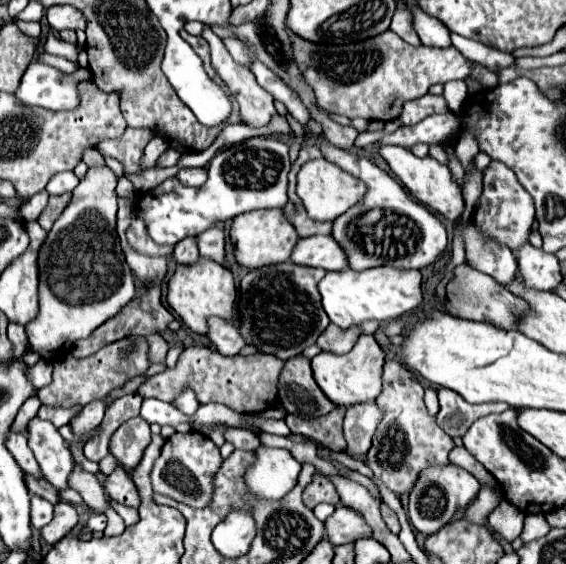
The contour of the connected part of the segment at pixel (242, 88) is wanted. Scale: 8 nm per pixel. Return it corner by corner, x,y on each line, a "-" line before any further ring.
204,26
202,38
210,44
212,66
222,76
222,80
228,84
230,92
240,104
240,114
246,120
246,124
252,128
266,126
270,122
270,116
276,114
274,98
256,82
254,74
248,68
232,60
224,42
212,32
210,26

